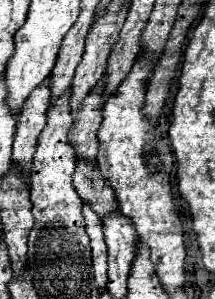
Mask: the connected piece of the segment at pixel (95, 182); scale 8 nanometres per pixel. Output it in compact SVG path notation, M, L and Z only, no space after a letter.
M77 157L73 183L75 183L79 197L87 201L99 217L119 207L115 201L115 191L111 189L111 185L107 185L107 177L99 173L97 165L87 165L87 161L79 161Z

